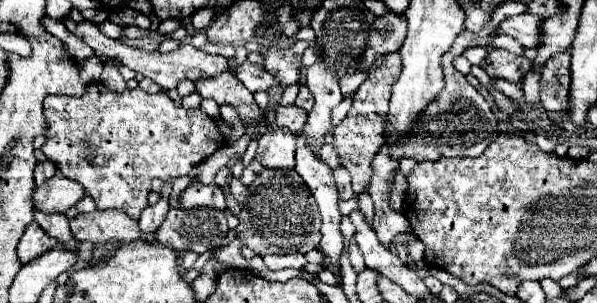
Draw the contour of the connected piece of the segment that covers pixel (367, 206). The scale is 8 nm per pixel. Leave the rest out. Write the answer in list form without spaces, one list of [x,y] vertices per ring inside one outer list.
[[[363,189],[363,193],[359,193],[357,199],[359,199],[359,209],[365,213],[367,221],[371,223],[373,221],[373,201],[369,197],[369,189]]]

